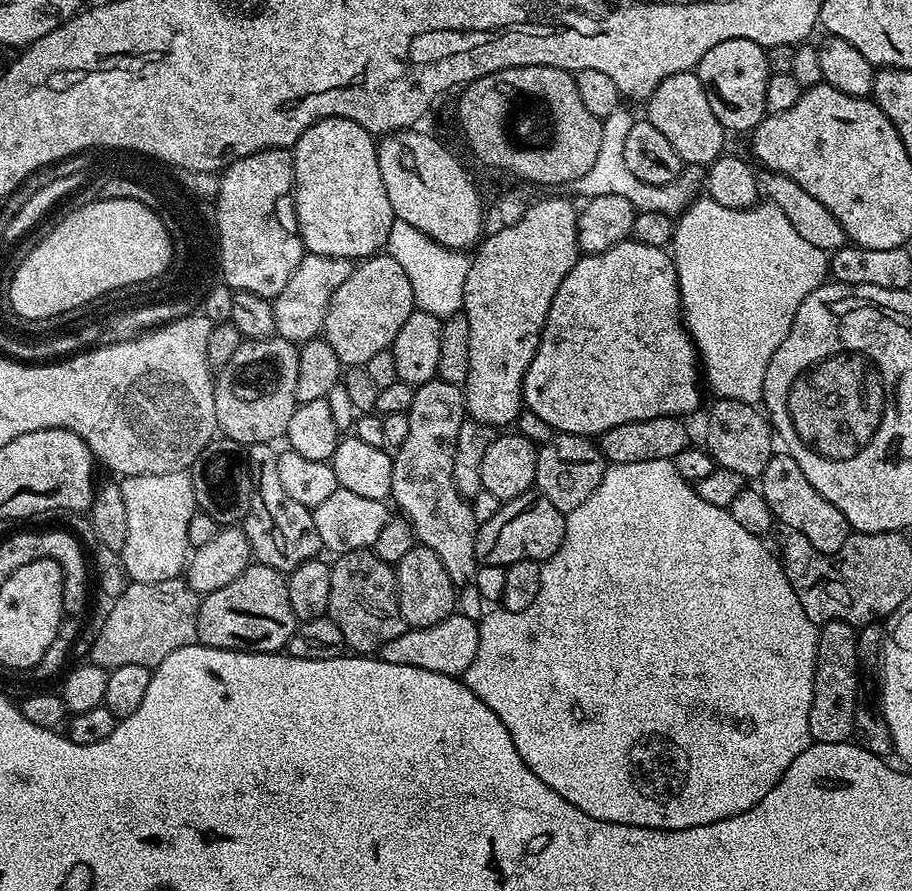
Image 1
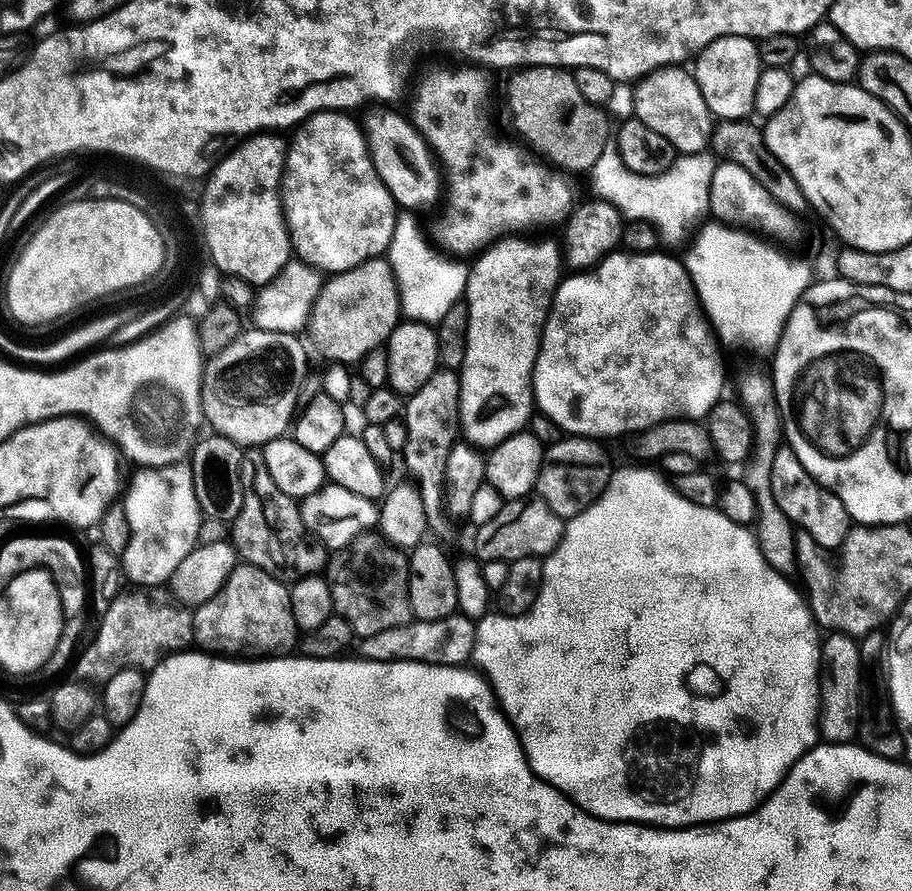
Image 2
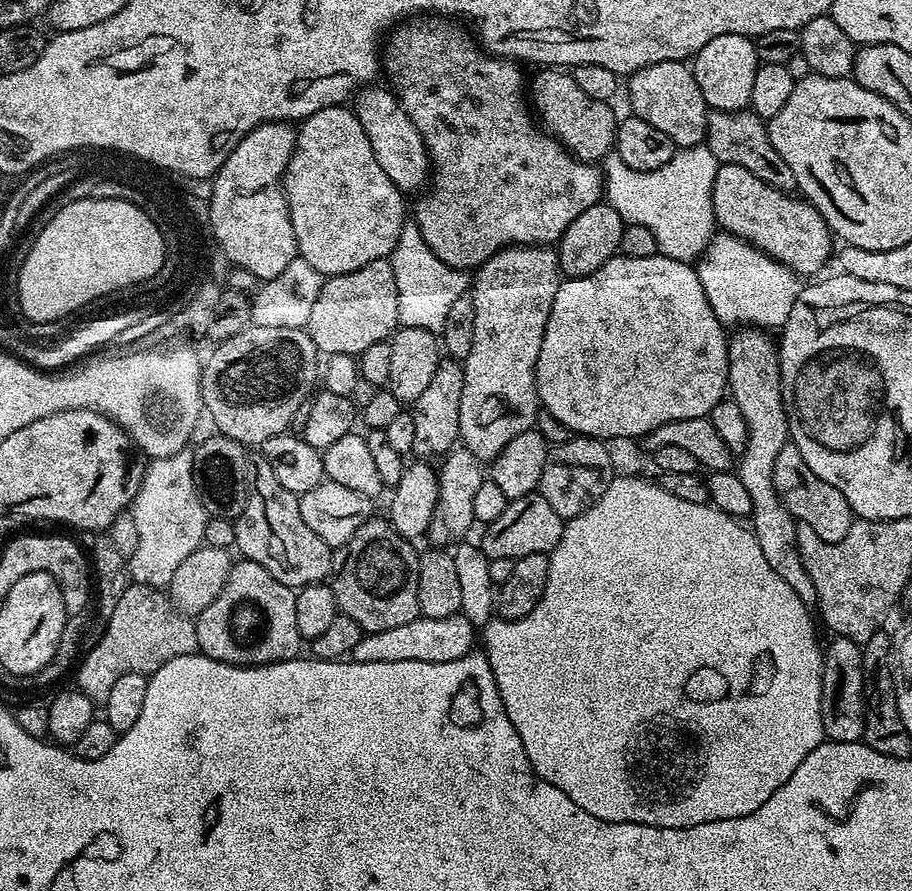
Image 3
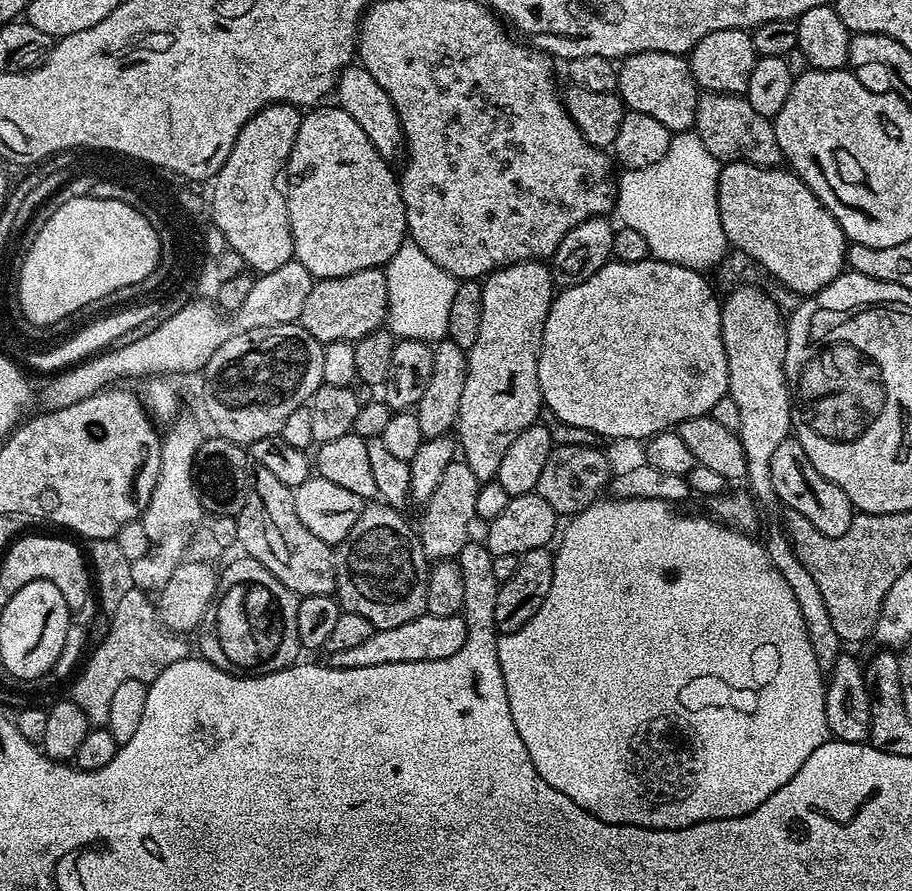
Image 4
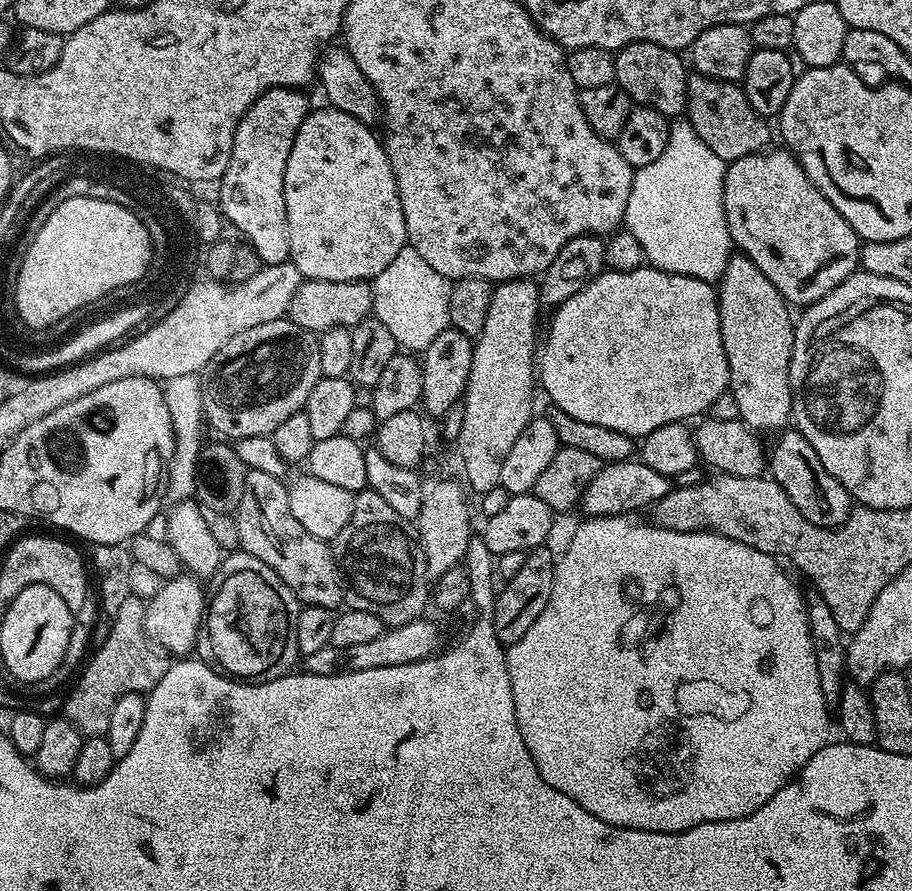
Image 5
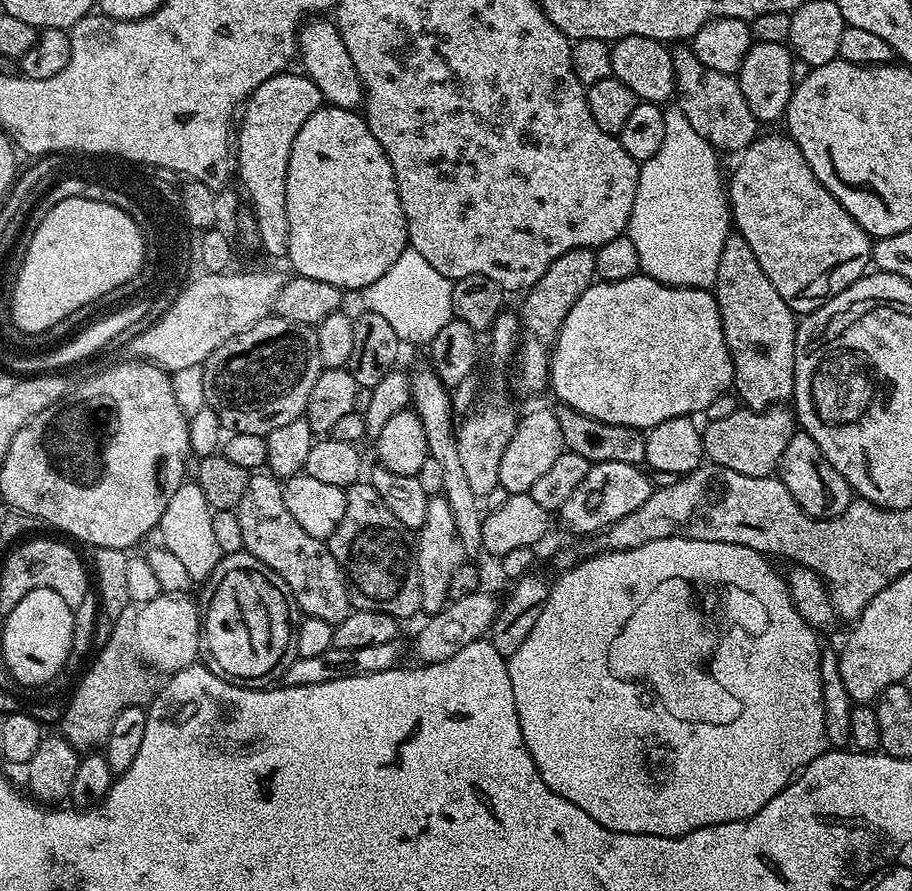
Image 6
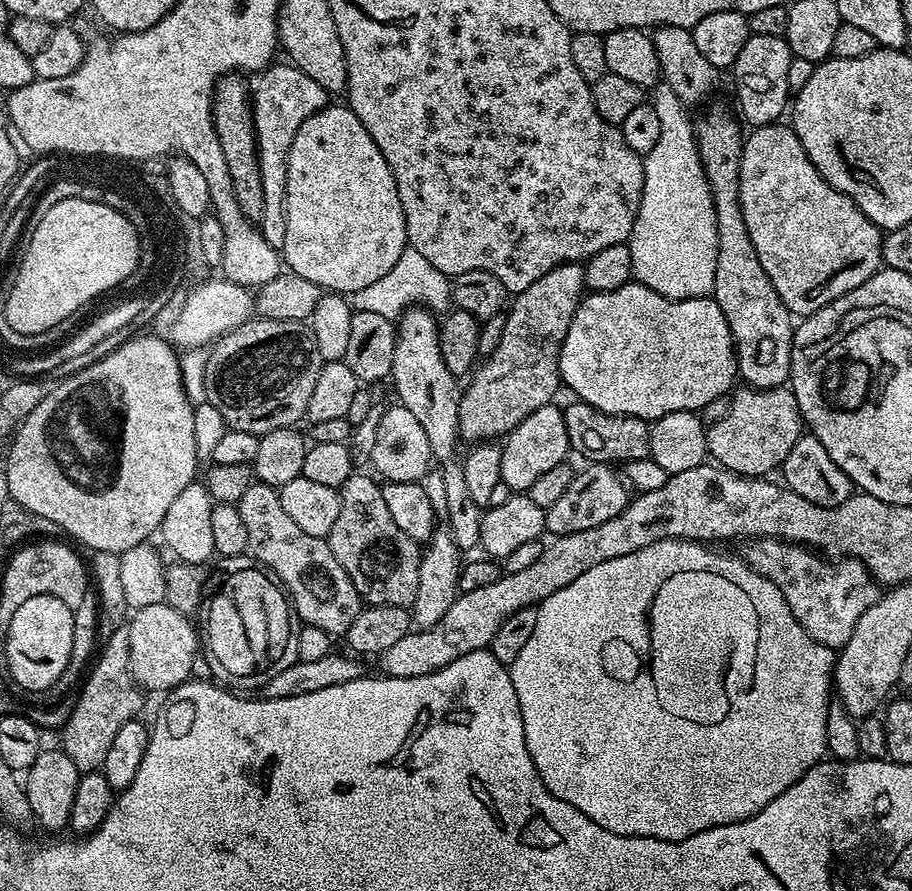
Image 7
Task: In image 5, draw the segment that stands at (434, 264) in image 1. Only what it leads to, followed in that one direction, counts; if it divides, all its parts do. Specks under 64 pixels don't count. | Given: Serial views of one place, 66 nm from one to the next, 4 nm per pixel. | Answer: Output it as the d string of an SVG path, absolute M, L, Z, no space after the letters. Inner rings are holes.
M407 246L398 250L398 258L394 258L394 262L390 262L390 266L386 266L386 270L382 270L382 274L378 274L376 279L371 281L371 285L372 312L375 319L380 320L382 326L390 330L390 334L394 334L396 343L401 349L412 354L423 353L424 348L430 346L430 342L434 342L434 338L438 338L438 334L442 334L444 328L449 327L448 289L450 281L442 274L438 274L438 270L434 270L434 266L430 266L422 258L422 254L418 254L418 250Z

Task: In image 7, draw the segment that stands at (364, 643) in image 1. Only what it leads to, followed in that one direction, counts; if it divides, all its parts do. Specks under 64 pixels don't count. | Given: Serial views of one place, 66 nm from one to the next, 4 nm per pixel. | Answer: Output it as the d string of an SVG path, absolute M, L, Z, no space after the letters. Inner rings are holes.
M354 474L350 478L346 478L344 485L339 488L338 518L335 520L334 526L330 526L330 534L326 539L334 558L338 558L338 566L342 566L342 570L346 570L350 582L354 582L361 601L365 605L377 604L378 606L398 606L411 609L414 594L418 594L418 566L422 548L417 541L402 534L402 529L394 522L394 514L390 514L390 509L382 499L381 485L371 475L368 476Z

